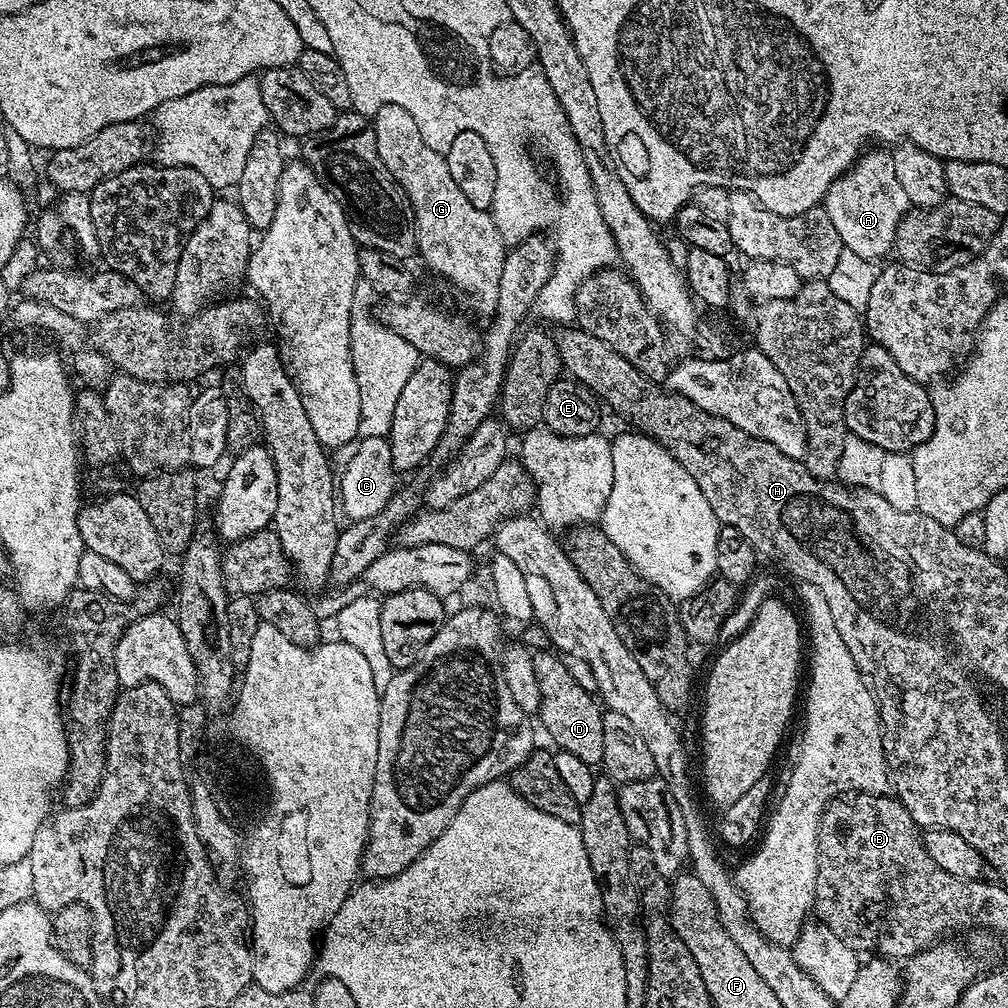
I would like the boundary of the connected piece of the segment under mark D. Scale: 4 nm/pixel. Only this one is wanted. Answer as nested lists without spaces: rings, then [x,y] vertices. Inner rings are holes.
[[[540,650],[534,655],[534,674],[538,674],[538,691],[541,692],[538,719],[559,751],[575,754],[582,762],[593,766],[603,765],[602,718],[604,712],[597,697],[583,689],[570,674],[567,663],[555,651]]]

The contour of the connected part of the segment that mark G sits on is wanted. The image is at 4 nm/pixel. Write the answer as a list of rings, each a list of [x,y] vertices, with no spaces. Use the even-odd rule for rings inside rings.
[[[387,104],[377,110],[371,117],[370,130],[376,139],[376,149],[386,166],[386,170],[396,179],[400,189],[410,198],[414,218],[416,219],[416,246],[419,259],[424,259],[438,275],[449,280],[464,296],[473,300],[472,308],[481,312],[484,318],[491,317],[496,311],[498,302],[498,282],[502,279],[502,262],[506,255],[506,245],[498,234],[498,226],[492,221],[491,211],[470,206],[458,190],[454,178],[450,178],[450,170],[445,153],[430,150],[426,146],[426,138],[422,138],[422,130],[418,130],[418,122],[402,106]]]

